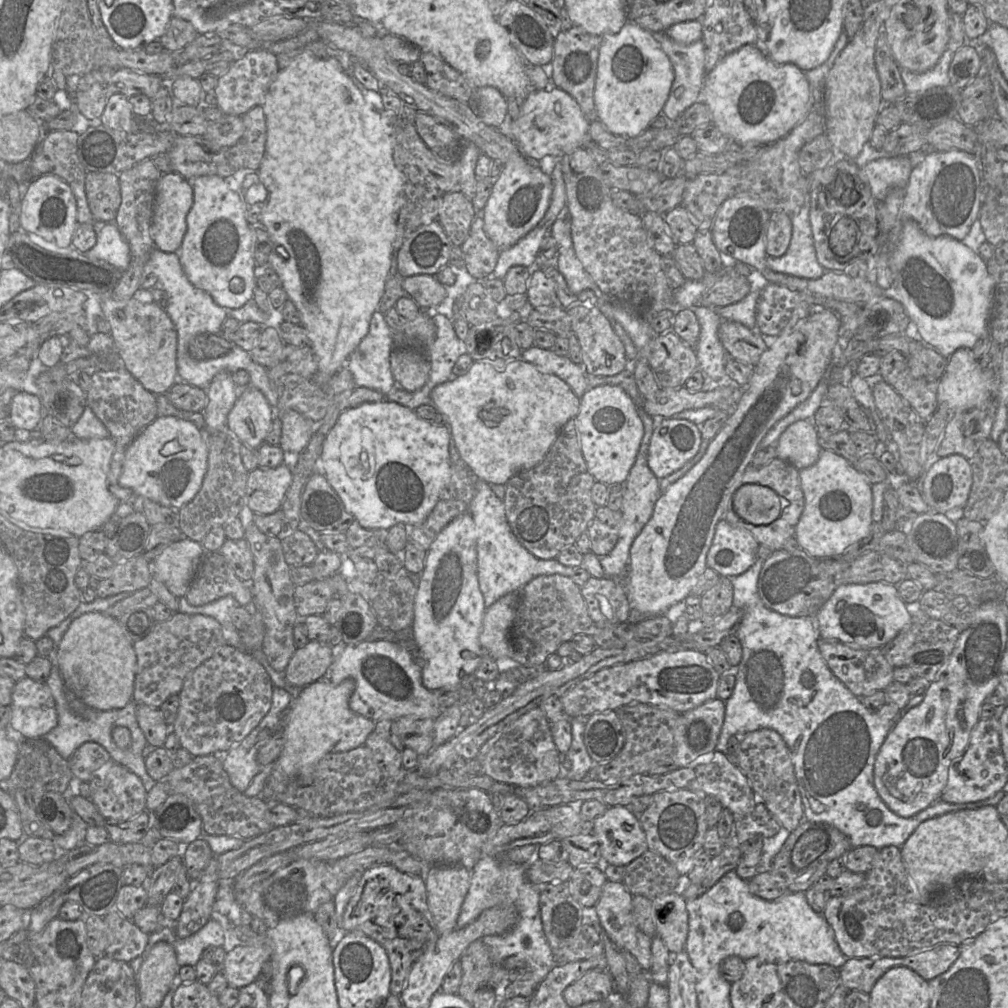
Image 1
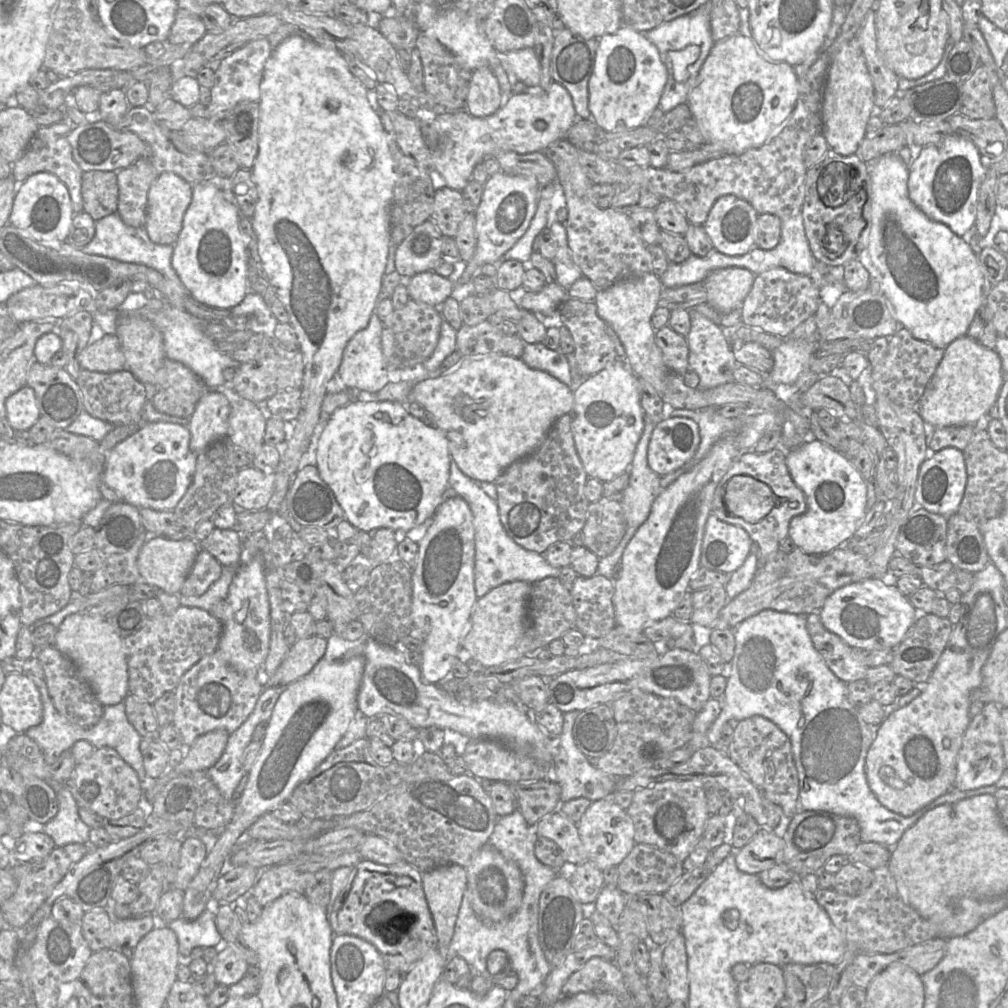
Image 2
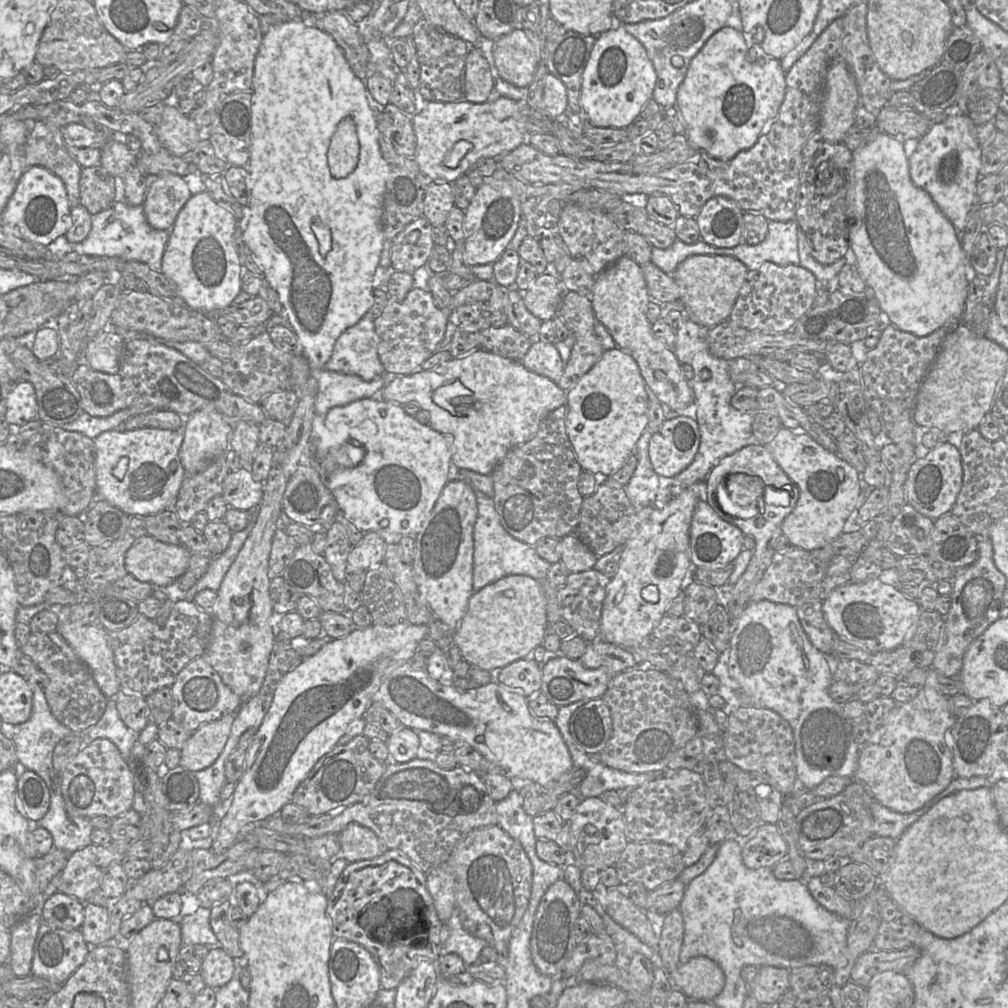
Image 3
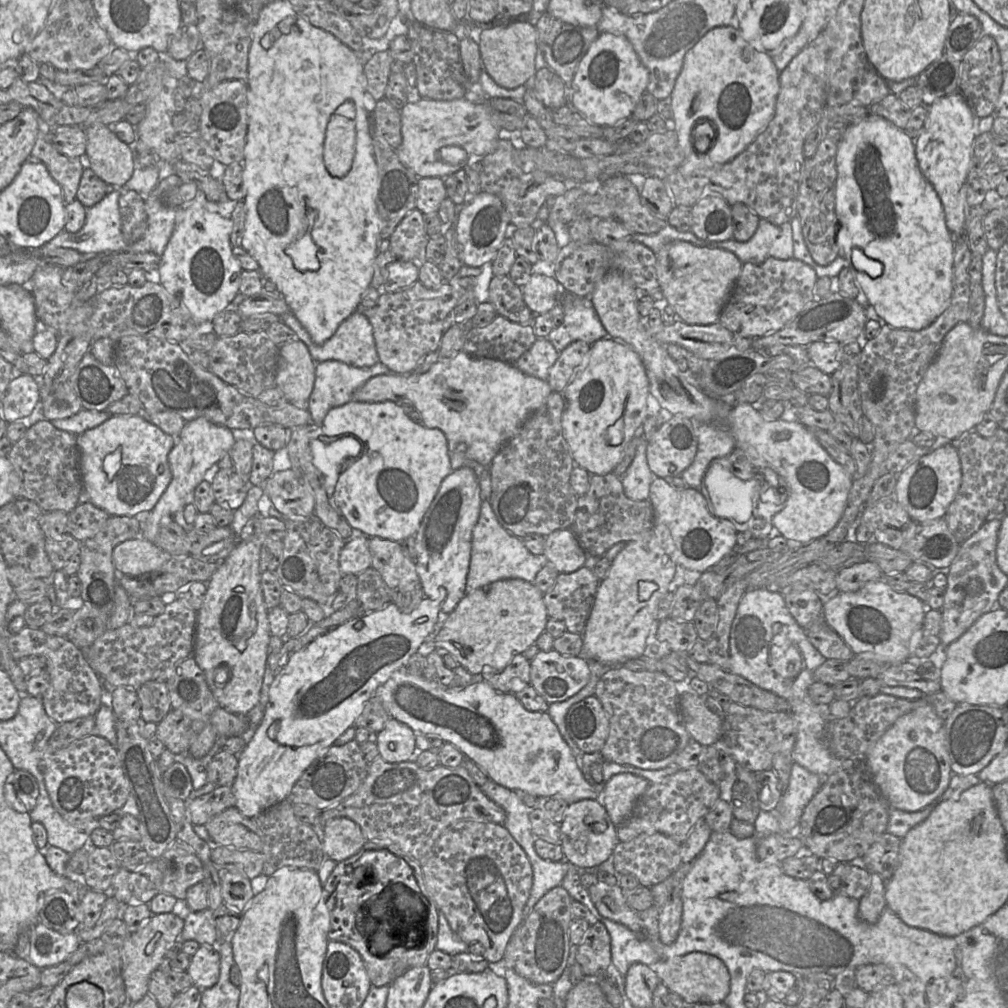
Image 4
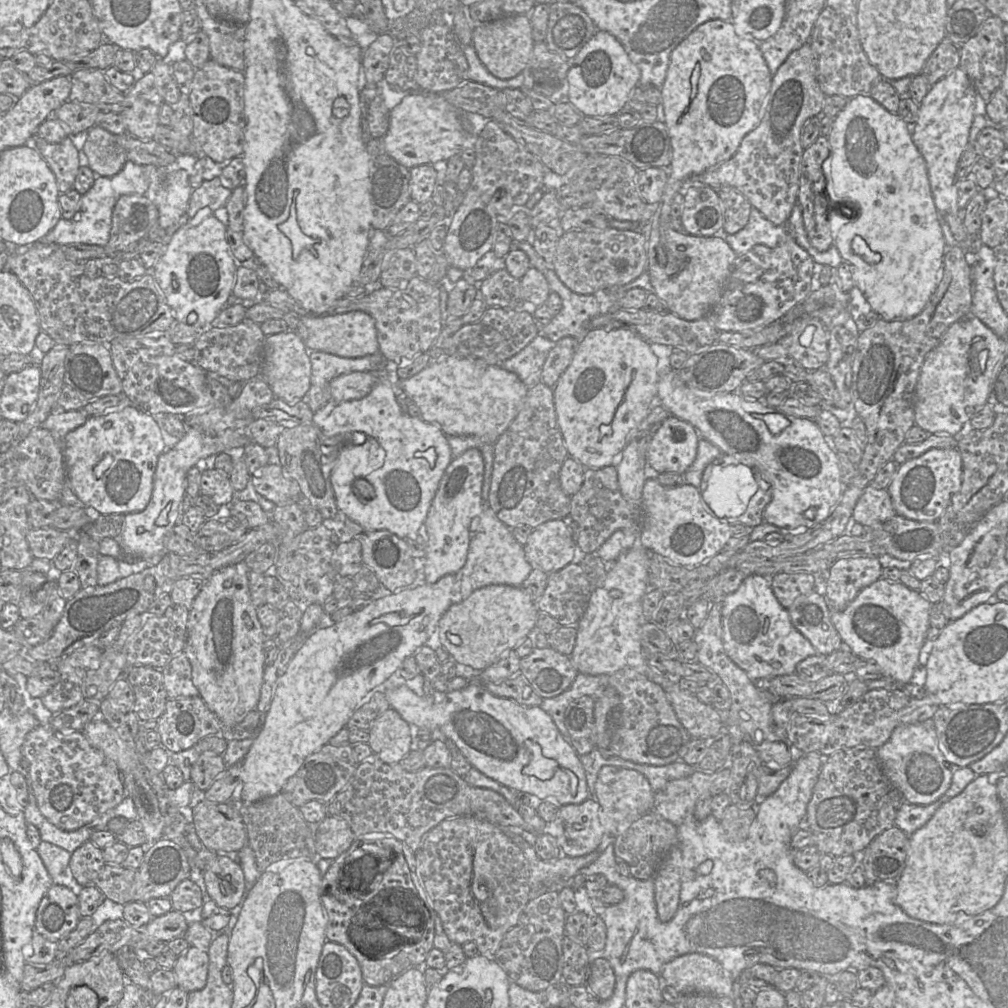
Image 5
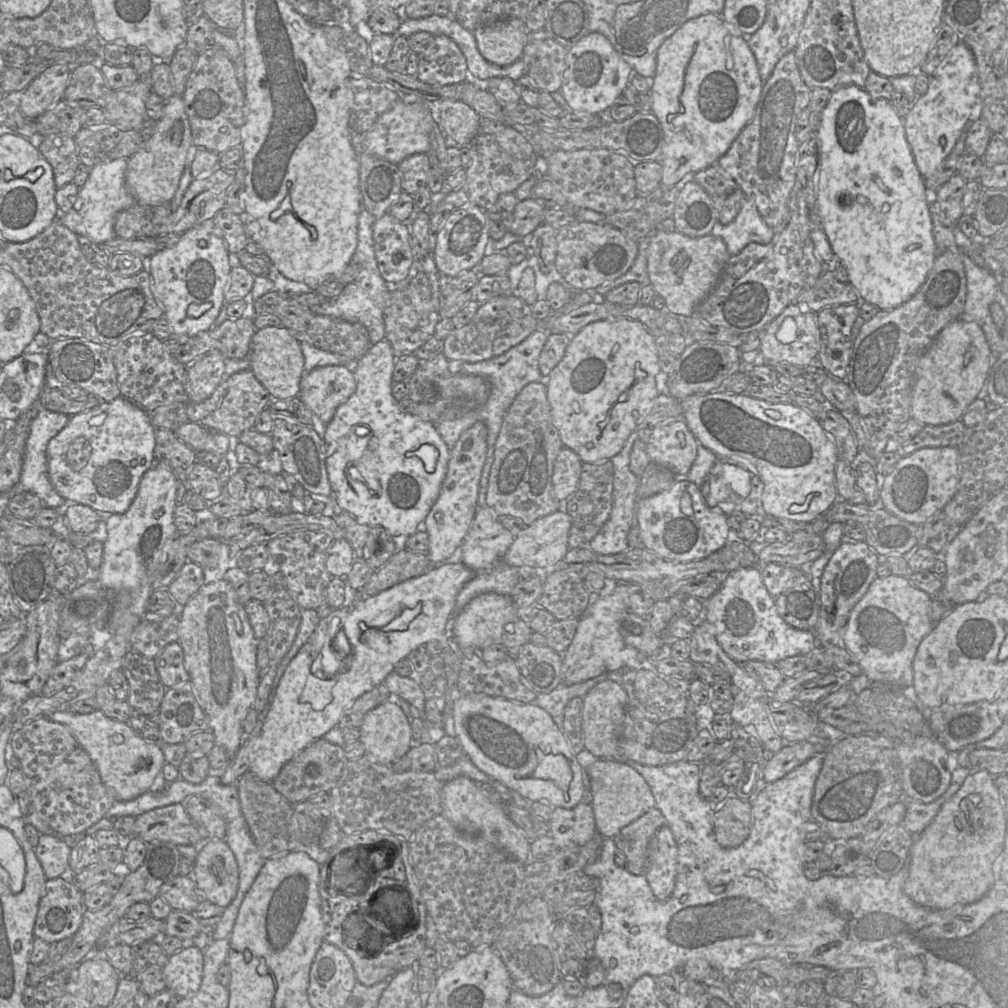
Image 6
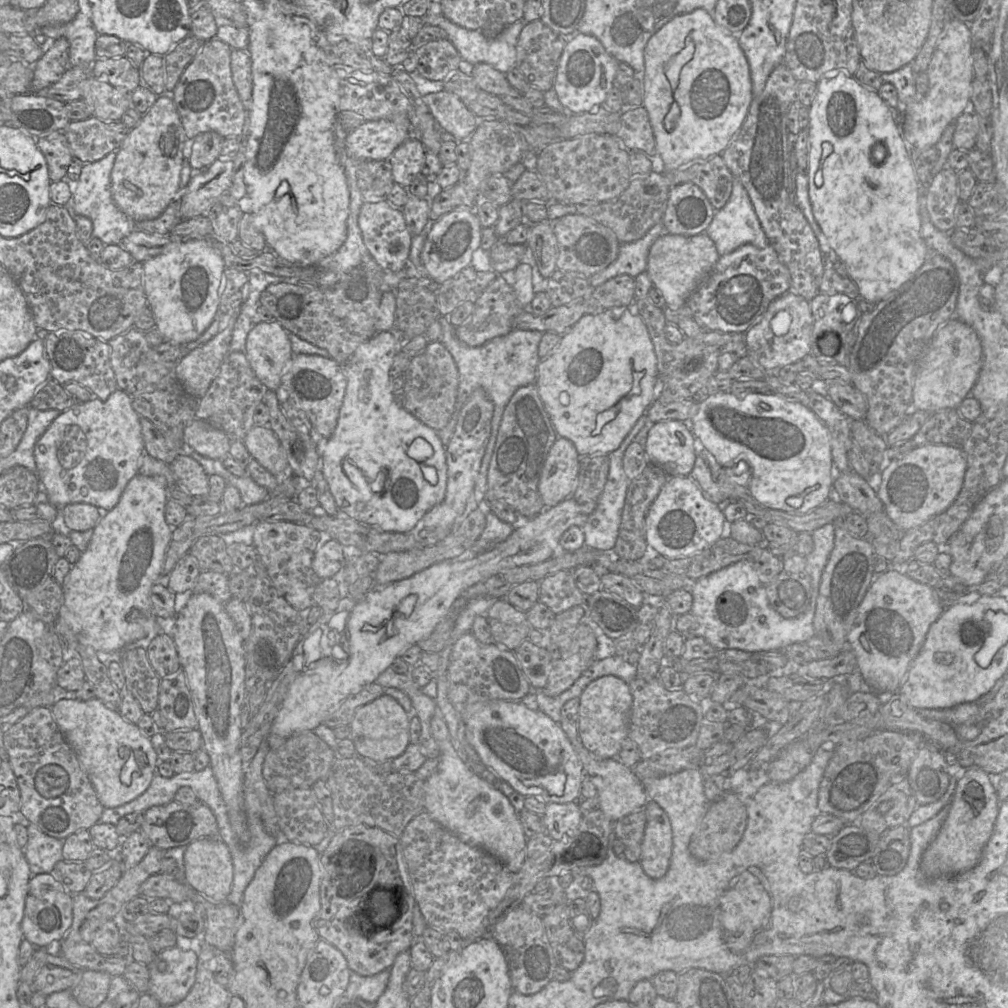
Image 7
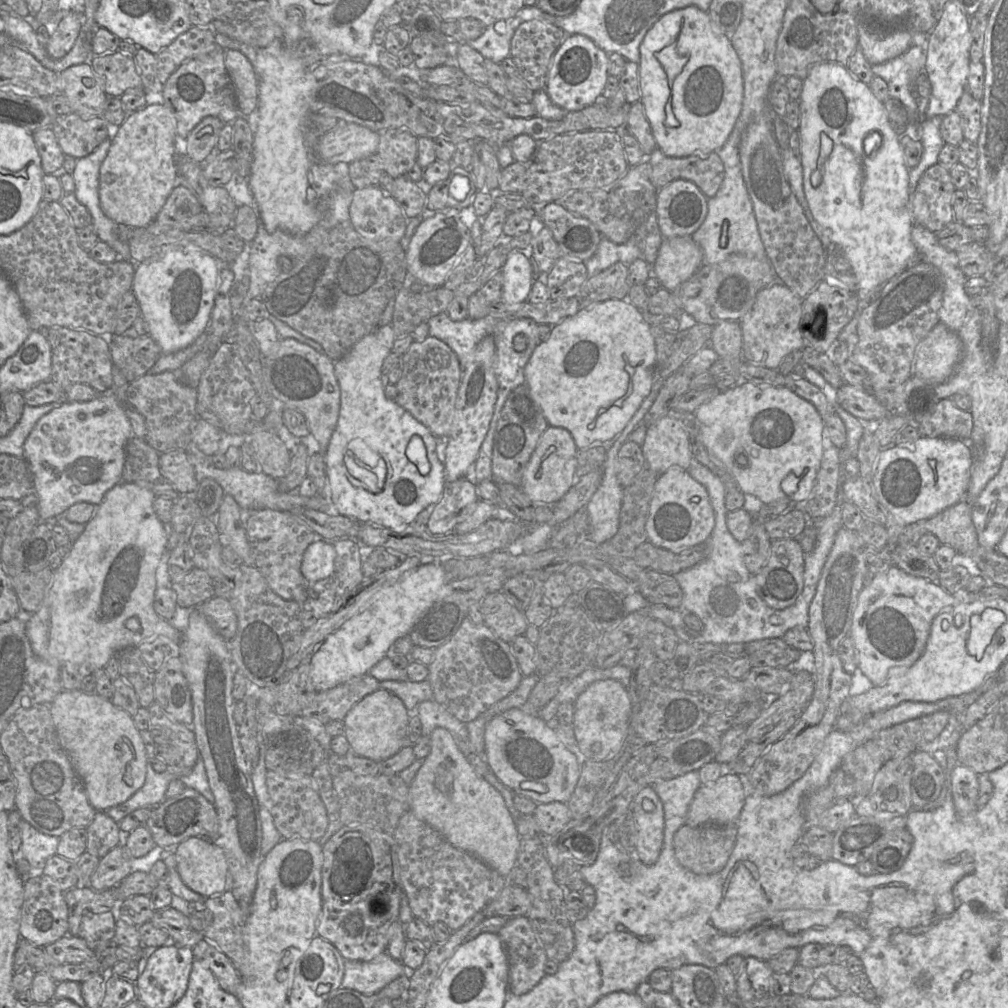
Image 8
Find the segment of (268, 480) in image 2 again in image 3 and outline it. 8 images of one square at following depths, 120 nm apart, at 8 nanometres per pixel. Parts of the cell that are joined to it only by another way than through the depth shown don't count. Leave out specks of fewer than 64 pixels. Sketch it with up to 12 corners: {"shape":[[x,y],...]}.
{"shape":[[248,467],[225,477],[222,497],[229,507],[253,511],[263,482]]}

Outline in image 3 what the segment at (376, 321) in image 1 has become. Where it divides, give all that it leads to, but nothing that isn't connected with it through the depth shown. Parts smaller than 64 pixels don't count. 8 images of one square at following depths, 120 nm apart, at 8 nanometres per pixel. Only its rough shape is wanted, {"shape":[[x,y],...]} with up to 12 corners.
{"shape":[[374,315],[339,336],[325,369],[372,381],[385,372]]}

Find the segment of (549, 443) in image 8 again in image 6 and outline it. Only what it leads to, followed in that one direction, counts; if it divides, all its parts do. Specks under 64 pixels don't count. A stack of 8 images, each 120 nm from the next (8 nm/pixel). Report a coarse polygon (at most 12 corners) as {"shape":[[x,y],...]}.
{"shape":[[564,446],[552,473],[554,494],[566,502],[577,490],[582,464]]}

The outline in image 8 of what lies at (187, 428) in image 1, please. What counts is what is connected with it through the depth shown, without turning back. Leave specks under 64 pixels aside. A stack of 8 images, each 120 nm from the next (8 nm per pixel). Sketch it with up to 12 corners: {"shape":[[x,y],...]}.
{"shape":[[113,391],[65,402],[24,443],[40,520],[99,505],[132,437]]}

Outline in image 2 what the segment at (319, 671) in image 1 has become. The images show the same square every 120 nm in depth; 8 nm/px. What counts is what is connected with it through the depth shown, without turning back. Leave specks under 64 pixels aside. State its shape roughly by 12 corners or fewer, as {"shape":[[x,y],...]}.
{"shape":[[298,639],[267,686],[287,686],[324,658],[327,639]]}

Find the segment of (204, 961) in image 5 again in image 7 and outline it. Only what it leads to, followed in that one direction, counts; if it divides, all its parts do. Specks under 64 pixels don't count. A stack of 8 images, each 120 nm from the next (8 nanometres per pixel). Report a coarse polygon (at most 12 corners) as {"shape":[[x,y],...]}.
{"shape":[[171,947],[147,965],[148,992],[162,1007],[186,998],[199,953]]}

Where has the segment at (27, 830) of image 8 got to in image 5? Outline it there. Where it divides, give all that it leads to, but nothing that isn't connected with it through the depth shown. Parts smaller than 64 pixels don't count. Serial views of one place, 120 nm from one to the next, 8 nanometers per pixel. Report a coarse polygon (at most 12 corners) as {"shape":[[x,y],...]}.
{"shape":[[46,841],[36,850],[53,884],[78,896],[72,853]]}

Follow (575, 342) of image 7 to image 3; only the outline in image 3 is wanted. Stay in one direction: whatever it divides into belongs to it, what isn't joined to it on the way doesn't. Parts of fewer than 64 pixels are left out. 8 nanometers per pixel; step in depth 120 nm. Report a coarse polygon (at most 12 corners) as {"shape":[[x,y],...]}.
{"shape":[[618,348],[566,391],[566,430],[597,484],[648,424],[646,383]]}

